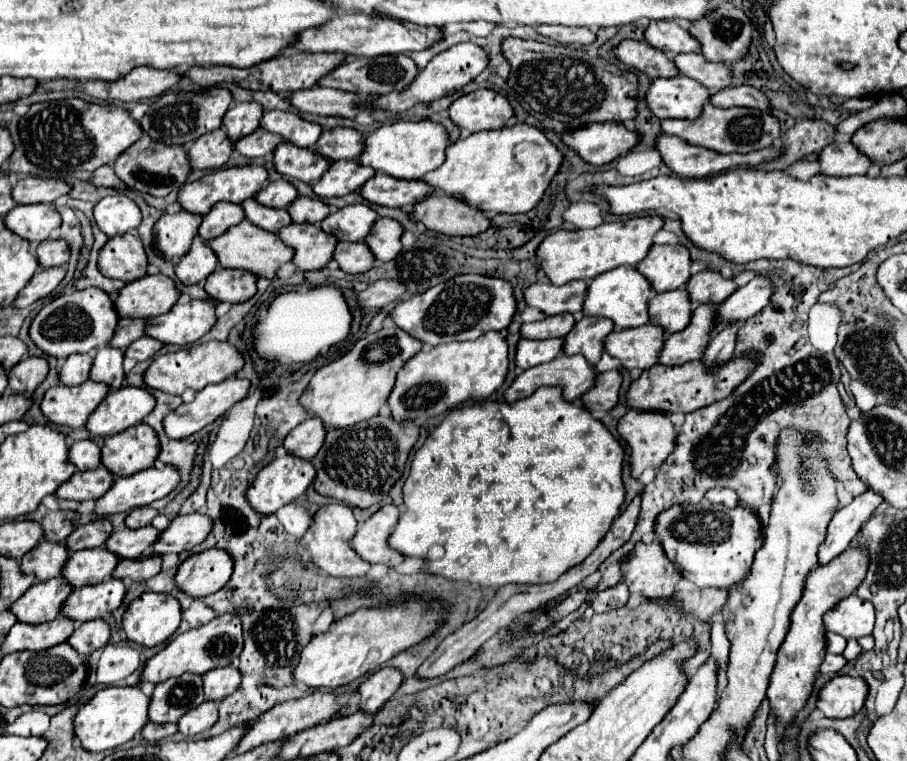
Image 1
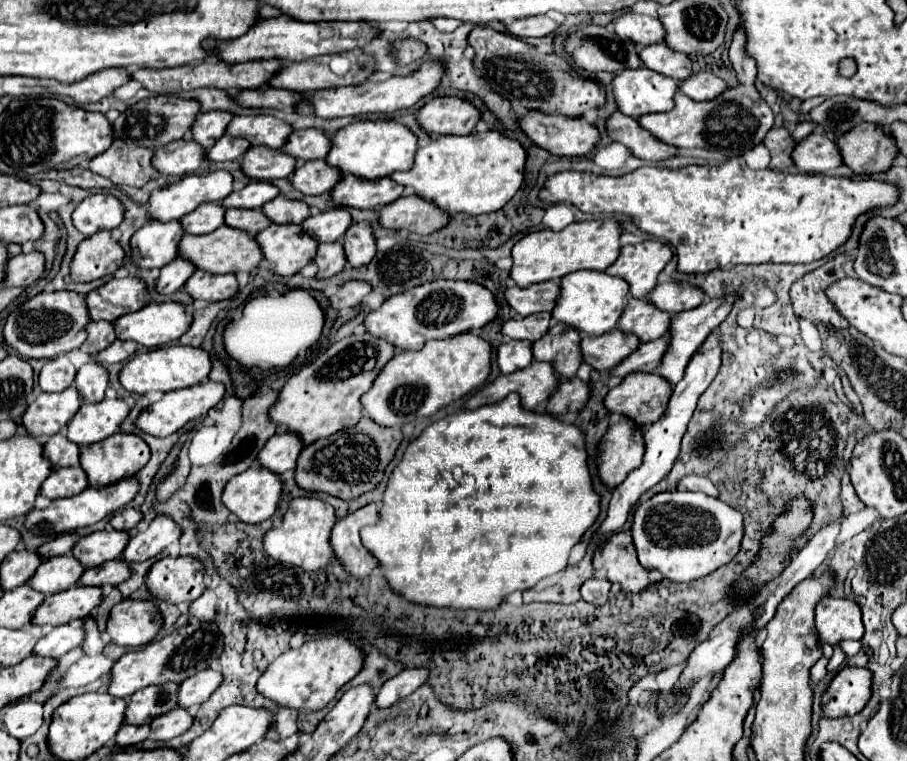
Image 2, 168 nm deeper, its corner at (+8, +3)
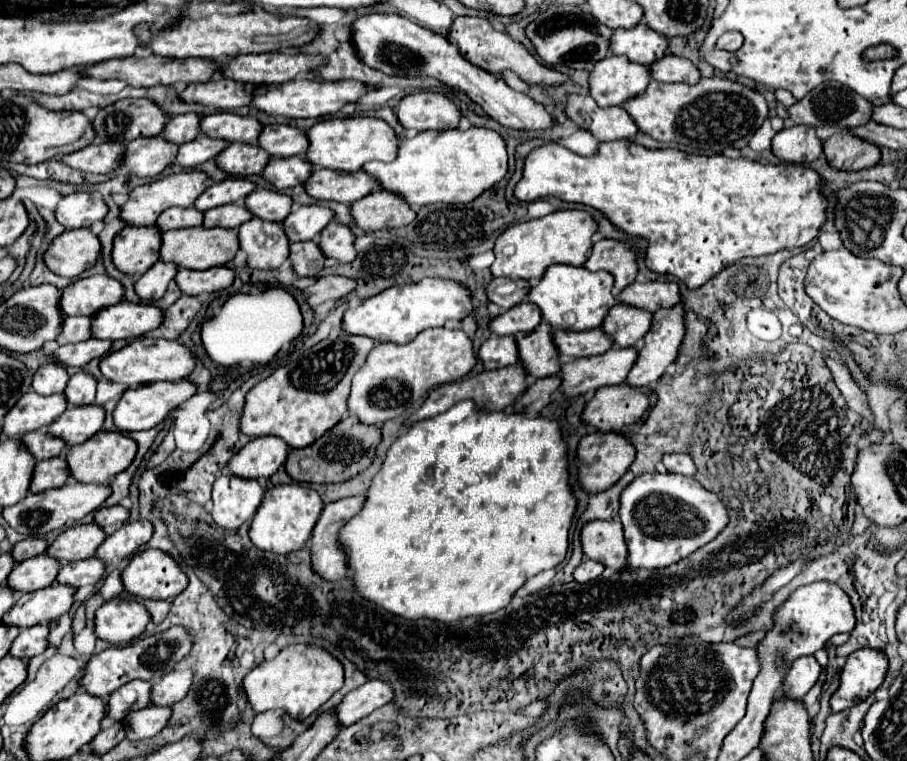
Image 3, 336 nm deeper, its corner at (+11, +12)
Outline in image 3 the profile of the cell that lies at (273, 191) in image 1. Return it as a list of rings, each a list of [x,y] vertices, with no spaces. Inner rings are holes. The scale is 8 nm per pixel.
[[[225,178],[213,186],[209,186],[195,202],[193,208],[205,212],[209,208],[217,208],[223,204],[235,204],[245,200],[247,194],[251,194],[251,190],[255,188],[253,182],[249,182],[247,178]]]

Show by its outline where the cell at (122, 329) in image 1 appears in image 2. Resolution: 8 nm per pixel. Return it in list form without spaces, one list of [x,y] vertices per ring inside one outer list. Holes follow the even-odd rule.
[[[92,321],[92,323],[88,323],[88,339],[84,341],[84,345],[80,349],[84,353],[88,353],[90,357],[96,357],[98,351],[102,351],[108,345],[112,345],[114,339],[116,339],[116,333],[114,333],[114,325],[112,323]]]

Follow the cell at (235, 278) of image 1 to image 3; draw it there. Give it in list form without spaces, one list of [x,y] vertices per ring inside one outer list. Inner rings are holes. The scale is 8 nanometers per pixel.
[[[213,266],[209,270],[179,270],[175,276],[175,282],[179,290],[187,296],[201,296],[219,292],[231,286],[235,278],[235,272],[227,266]]]

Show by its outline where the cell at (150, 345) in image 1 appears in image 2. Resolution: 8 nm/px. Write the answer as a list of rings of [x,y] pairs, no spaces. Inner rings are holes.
[[[116,341],[112,343],[110,347],[106,347],[104,351],[98,353],[96,361],[100,361],[102,365],[112,365],[112,363],[118,363],[118,361],[128,361],[138,349],[138,343],[134,341]]]

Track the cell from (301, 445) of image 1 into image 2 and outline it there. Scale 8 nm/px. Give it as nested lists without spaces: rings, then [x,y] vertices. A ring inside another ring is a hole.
[[[280,429],[276,435],[268,439],[268,443],[258,455],[258,461],[260,465],[268,467],[274,473],[284,473],[296,467],[296,459],[302,449],[304,449],[304,443],[300,443],[296,433]]]

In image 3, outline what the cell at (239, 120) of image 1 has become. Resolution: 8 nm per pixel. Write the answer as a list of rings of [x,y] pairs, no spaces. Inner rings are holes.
[[[191,112],[173,116],[165,124],[165,128],[161,132],[161,138],[175,144],[175,146],[181,146],[181,144],[185,144],[185,142],[189,142],[189,140],[193,140],[197,136],[197,122],[199,120],[201,118],[197,114],[191,114]]]

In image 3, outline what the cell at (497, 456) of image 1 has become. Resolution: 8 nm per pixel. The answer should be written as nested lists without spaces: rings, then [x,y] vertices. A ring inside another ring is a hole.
[[[457,402],[447,412],[415,422],[389,448],[381,470],[373,476],[367,498],[359,514],[355,514],[339,534],[339,544],[345,550],[347,566],[353,570],[353,586],[365,598],[383,610],[407,620],[429,618],[439,622],[455,622],[469,616],[485,616],[505,608],[523,582],[543,570],[555,568],[567,554],[569,526],[575,514],[575,496],[567,482],[567,446],[561,438],[557,422],[547,418],[525,418],[513,412],[477,412],[473,402]]]

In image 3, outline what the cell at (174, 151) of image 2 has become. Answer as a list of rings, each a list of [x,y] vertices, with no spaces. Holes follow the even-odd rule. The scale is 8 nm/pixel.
[[[159,136],[137,138],[125,144],[125,152],[121,156],[121,168],[125,166],[131,174],[139,178],[153,178],[161,174],[165,166],[173,164],[173,154],[177,154],[177,146],[161,142]]]

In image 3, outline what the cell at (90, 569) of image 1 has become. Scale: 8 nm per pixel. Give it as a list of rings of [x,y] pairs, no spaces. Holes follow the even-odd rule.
[[[45,554],[19,562],[7,576],[7,586],[13,592],[35,592],[55,582],[55,574],[61,564]]]

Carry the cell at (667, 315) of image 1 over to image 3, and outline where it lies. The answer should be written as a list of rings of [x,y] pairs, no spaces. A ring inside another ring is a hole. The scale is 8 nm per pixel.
[[[615,304],[605,316],[601,328],[615,346],[631,348],[641,344],[641,334],[649,330],[649,318],[651,314],[645,314],[645,310]]]

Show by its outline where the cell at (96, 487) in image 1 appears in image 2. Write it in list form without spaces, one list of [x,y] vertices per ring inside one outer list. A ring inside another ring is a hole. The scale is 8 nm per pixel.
[[[64,467],[56,469],[40,489],[40,495],[48,499],[60,499],[60,497],[74,497],[82,493],[88,487],[88,475],[82,467]]]

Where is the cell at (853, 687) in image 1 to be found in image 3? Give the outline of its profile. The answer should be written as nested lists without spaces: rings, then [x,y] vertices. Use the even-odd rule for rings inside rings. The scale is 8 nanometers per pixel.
[[[861,648],[851,654],[851,662],[841,672],[841,686],[831,698],[831,710],[841,712],[863,702],[885,678],[889,662],[881,650]]]

